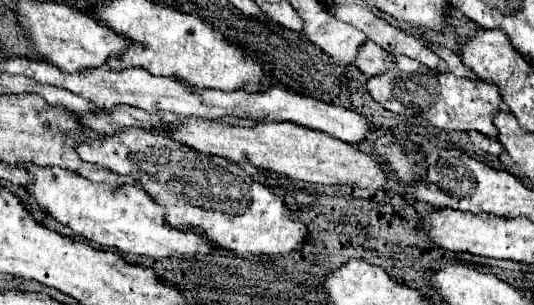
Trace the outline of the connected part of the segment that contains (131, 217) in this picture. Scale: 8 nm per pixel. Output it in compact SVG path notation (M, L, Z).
M16 165L16 167L18 167L18 169L24 169L24 171L32 177L32 183L26 185L24 189L26 189L28 195L40 205L40 209L42 209L46 215L50 215L54 221L58 221L58 223L62 223L62 225L66 225L66 227L70 227L76 235L88 239L88 241L90 241L92 245L96 245L96 247L114 249L114 251L122 251L122 253L134 253L134 255L148 255L148 257L196 257L196 259L202 259L206 253L210 253L210 247L212 247L212 245L210 245L202 235L182 233L182 231L178 231L178 229L174 229L174 227L168 227L166 221L164 221L164 211L162 211L162 207L156 205L156 203L148 197L148 193L146 193L142 187L138 187L138 185L120 185L120 187L114 187L114 185L110 185L110 183L92 183L92 181L84 179L82 175L76 175L76 173L66 171L66 169L60 169L60 167L38 167L38 165Z

